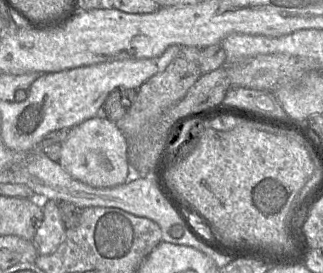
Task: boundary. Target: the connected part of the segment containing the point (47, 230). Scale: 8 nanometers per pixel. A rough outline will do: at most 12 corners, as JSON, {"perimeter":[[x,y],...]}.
{"perimeter":[[41,202],[43,218],[31,241],[38,256],[52,254],[66,228],[59,202]]}

